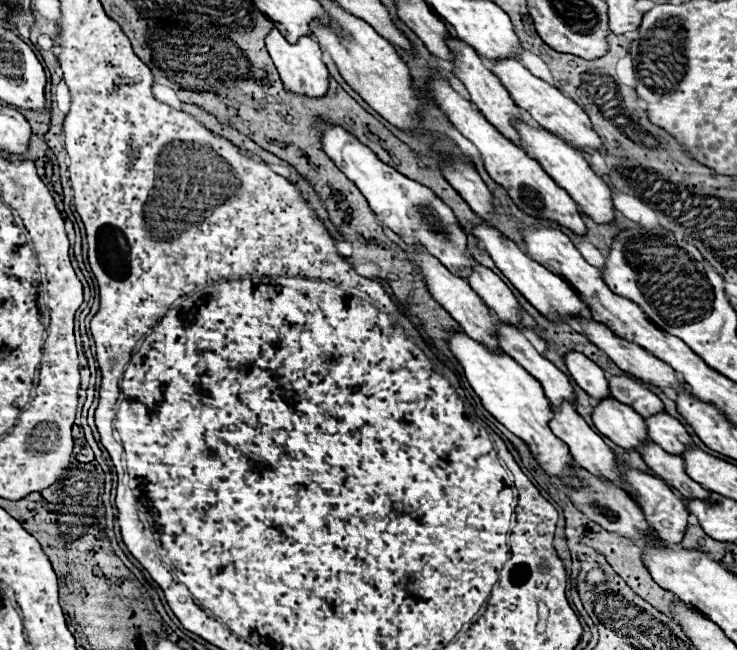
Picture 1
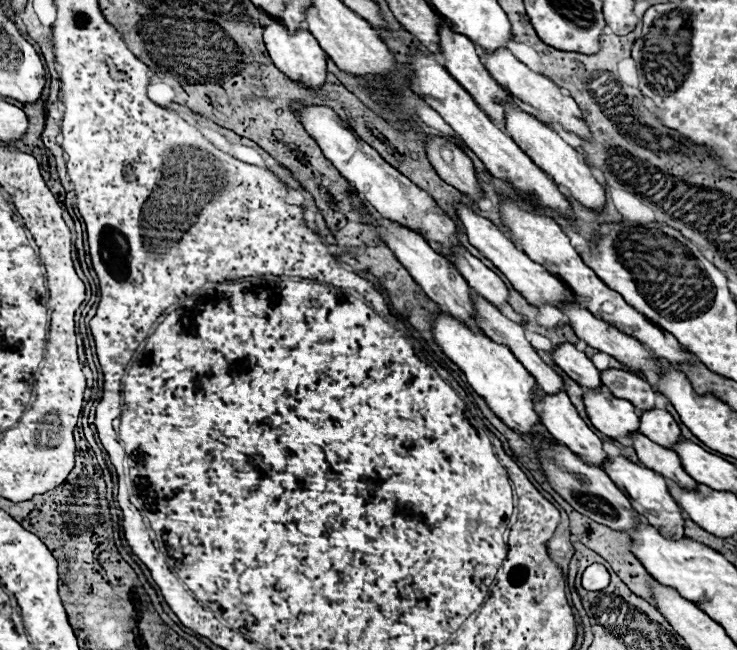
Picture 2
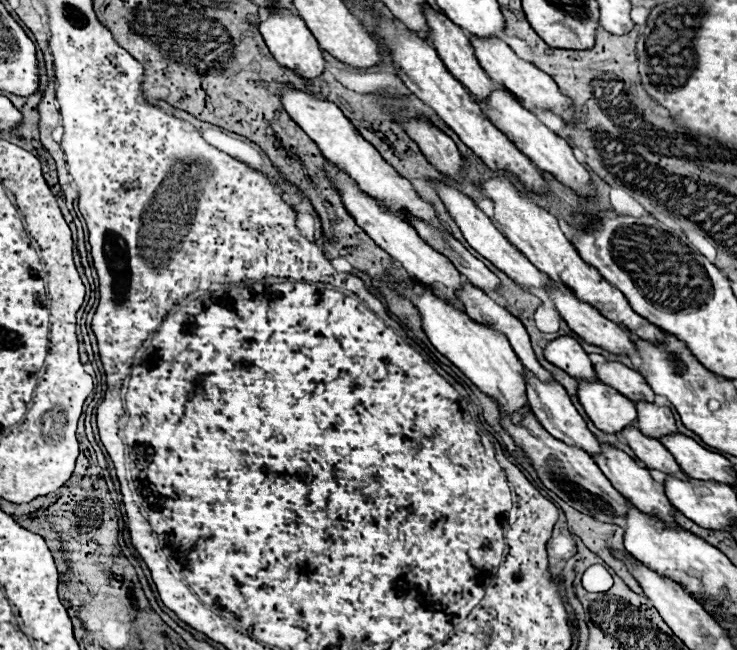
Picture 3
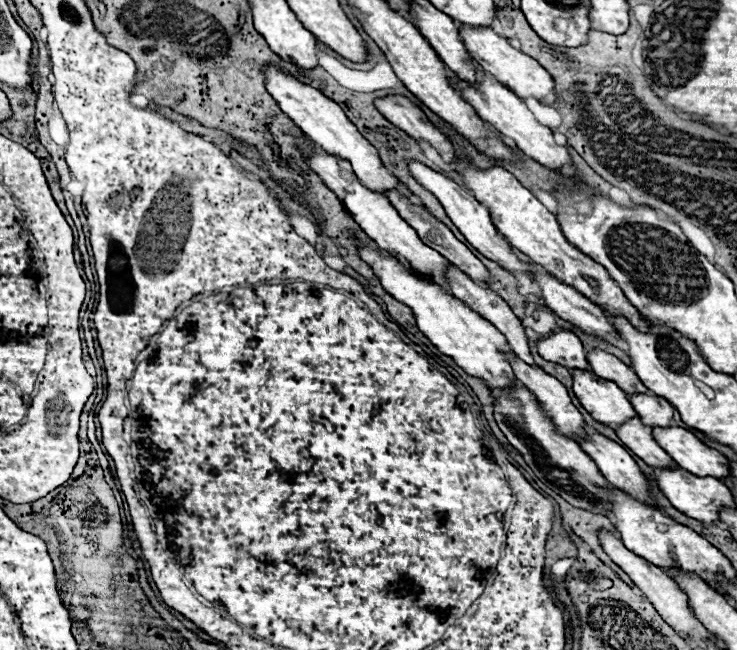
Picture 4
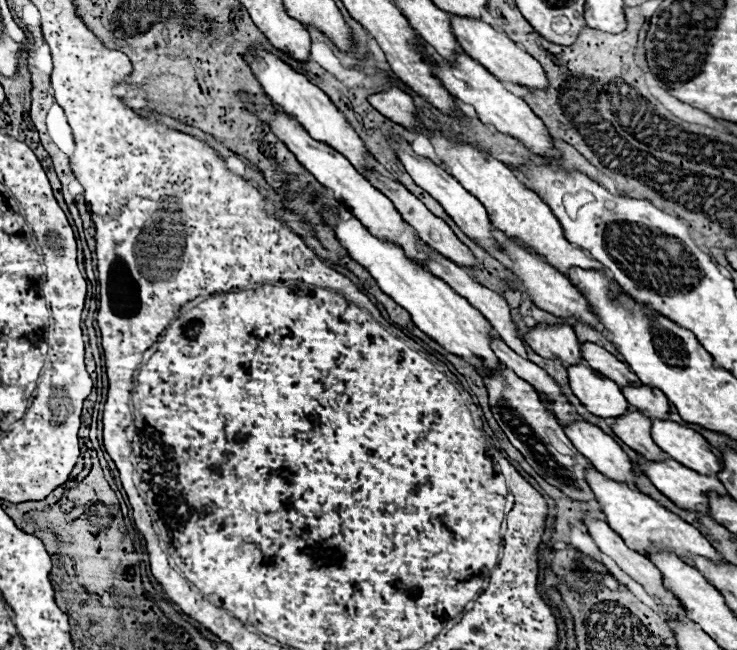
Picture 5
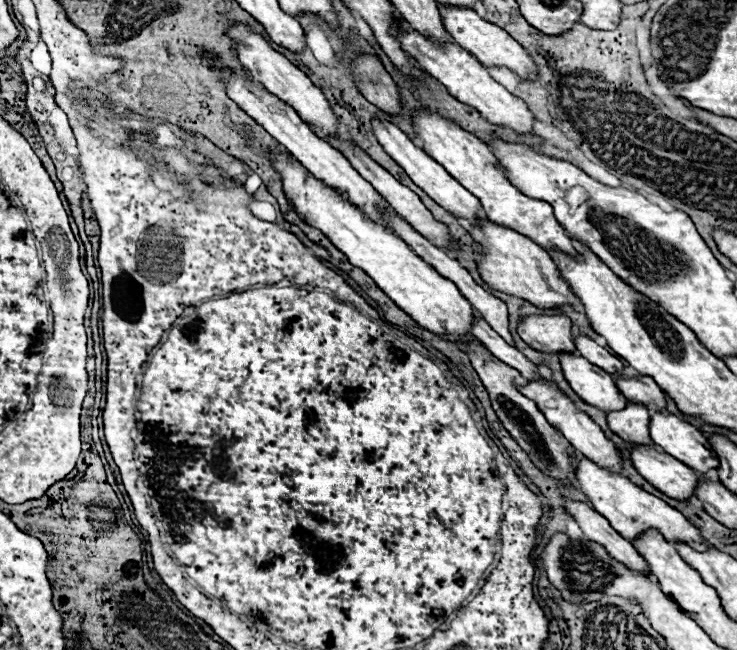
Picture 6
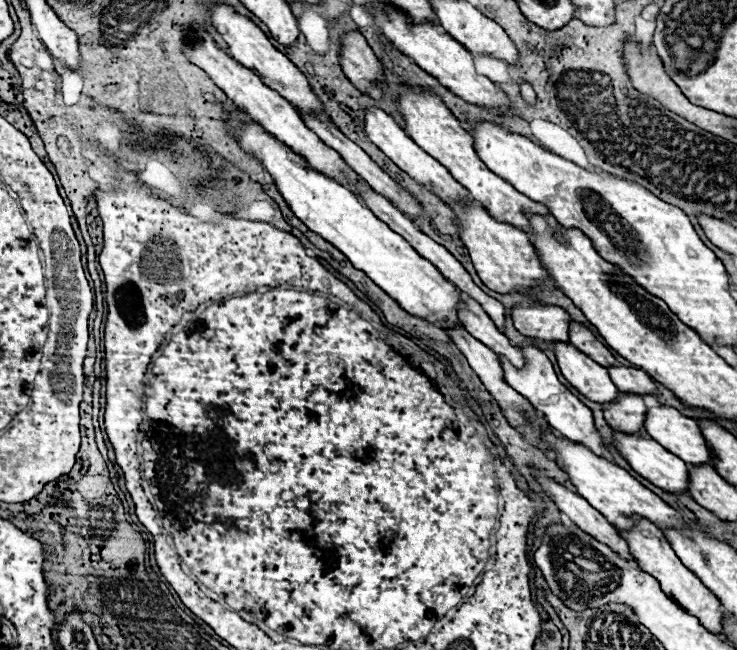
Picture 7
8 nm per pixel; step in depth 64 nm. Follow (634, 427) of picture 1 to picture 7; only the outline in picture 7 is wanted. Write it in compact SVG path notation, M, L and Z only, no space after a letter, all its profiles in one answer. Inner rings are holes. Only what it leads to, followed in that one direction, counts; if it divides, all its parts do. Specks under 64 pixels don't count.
M552 342L552 350L558 358L564 378L586 398L600 404L616 400L618 388L612 384L604 366L596 364L590 356L584 356L584 352L580 352L570 342Z

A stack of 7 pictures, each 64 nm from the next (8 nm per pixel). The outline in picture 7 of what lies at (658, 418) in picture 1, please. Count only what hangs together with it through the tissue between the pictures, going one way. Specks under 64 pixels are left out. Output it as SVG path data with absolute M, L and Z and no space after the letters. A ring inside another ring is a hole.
M610 366L608 374L612 376L612 382L620 392L634 392L634 394L652 394L656 390L654 382L644 370L638 370L634 366Z

